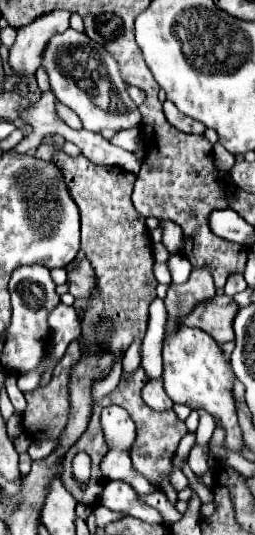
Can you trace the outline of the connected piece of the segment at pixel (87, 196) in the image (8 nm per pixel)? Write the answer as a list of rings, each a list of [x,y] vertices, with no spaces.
[[[61,135],[51,137],[55,147],[51,161],[63,173],[71,199],[81,213],[81,251],[91,261],[97,277],[97,287],[89,297],[81,319],[81,353],[109,351],[113,361],[119,361],[135,339],[143,339],[149,321],[149,305],[153,303],[157,279],[153,277],[153,243],[145,227],[145,219],[131,203],[135,175],[121,167],[93,165],[85,155],[71,157],[63,151]]]

